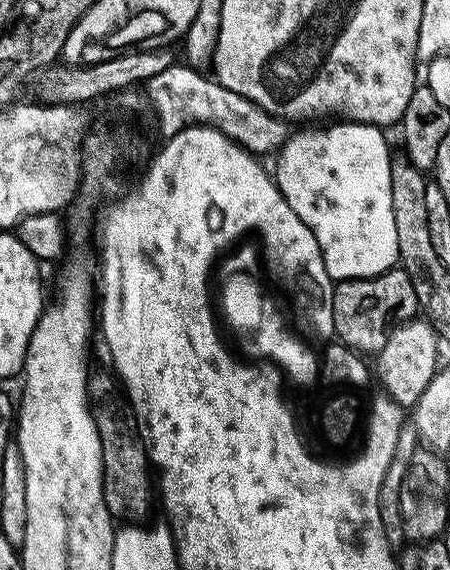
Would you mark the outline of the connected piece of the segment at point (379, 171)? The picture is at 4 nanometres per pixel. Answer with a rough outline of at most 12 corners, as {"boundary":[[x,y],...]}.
{"boundary":[[378,126],[292,133],[273,169],[332,280],[396,269]]}

